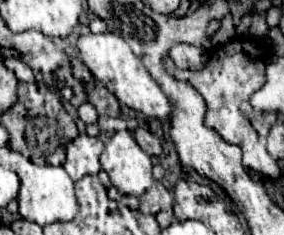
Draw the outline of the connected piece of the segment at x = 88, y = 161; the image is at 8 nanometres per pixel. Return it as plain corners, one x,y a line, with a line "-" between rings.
78,135
66,147
64,169
72,181
82,179
84,175
98,175
100,171
100,153
104,151
104,143
98,137

